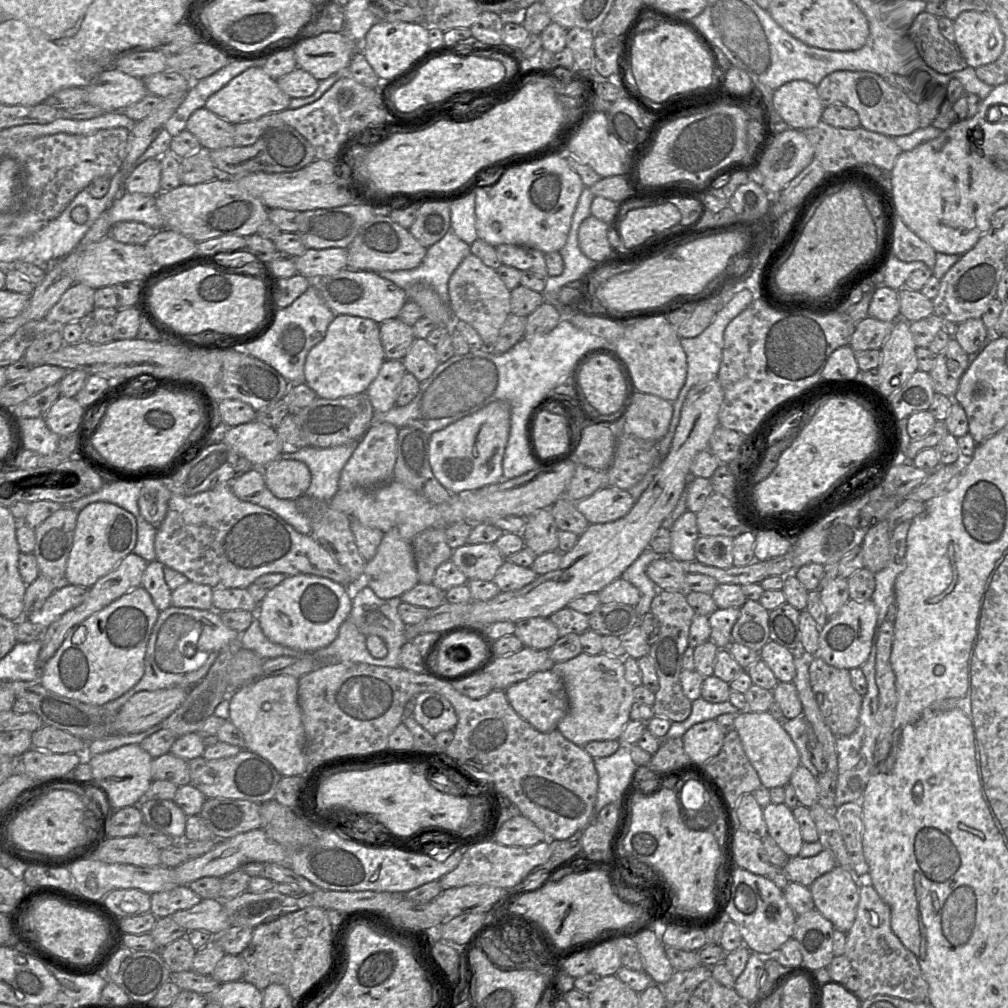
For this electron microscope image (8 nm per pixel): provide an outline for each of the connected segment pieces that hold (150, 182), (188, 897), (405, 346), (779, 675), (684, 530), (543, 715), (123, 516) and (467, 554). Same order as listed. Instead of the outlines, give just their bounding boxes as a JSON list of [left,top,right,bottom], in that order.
[[124,158,161,195],[150,885,202,918],[380,319,416,360],[759,641,796,682],[670,511,698,562],[505,670,569,732],[65,502,136,588],[450,544,505,581]]

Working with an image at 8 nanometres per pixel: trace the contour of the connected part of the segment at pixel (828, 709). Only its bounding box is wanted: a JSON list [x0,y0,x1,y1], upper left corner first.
[809,656,863,737]

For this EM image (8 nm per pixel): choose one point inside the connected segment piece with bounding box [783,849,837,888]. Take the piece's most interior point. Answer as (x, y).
(805, 871)

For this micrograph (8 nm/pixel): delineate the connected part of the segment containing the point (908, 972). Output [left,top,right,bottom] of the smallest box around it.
[844,880,928,1002]

